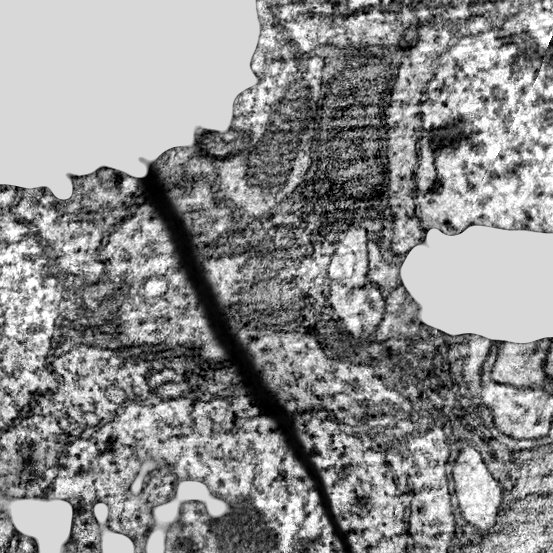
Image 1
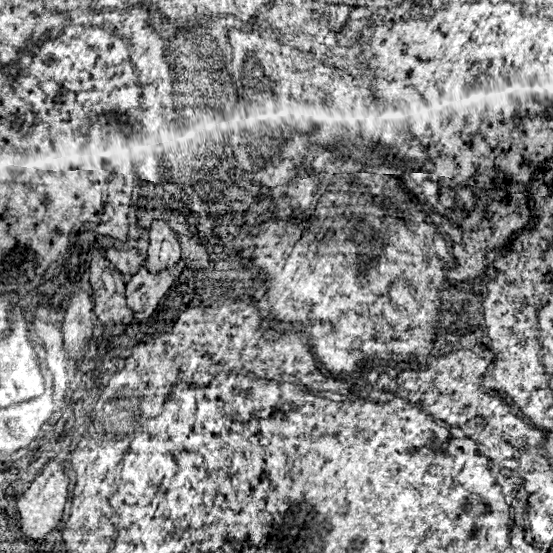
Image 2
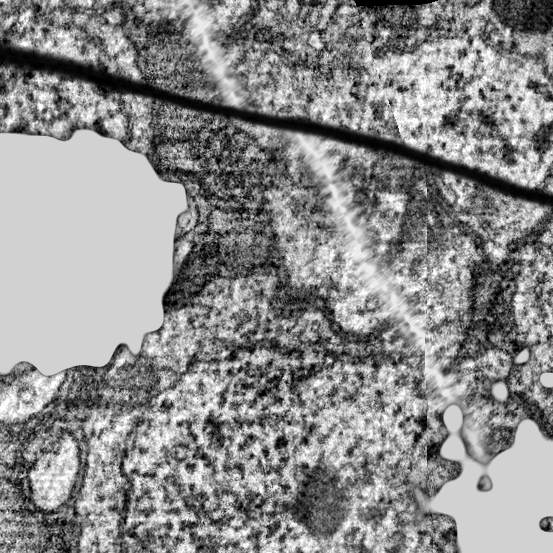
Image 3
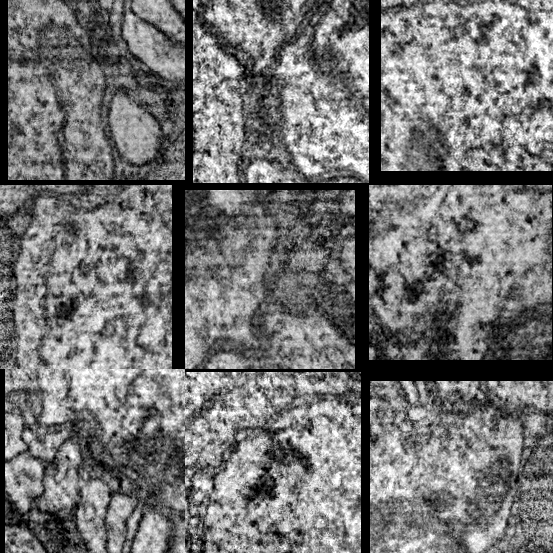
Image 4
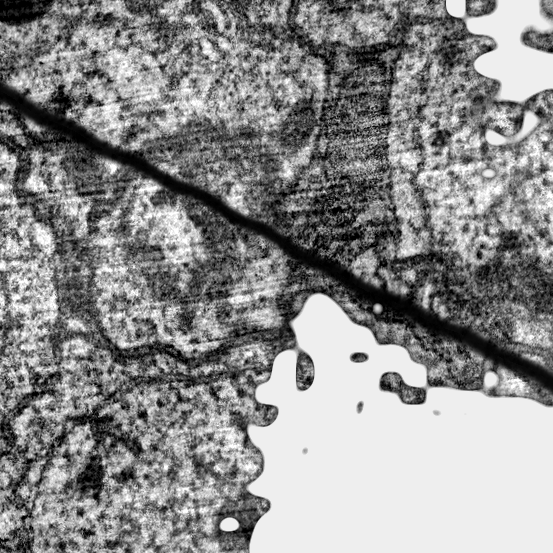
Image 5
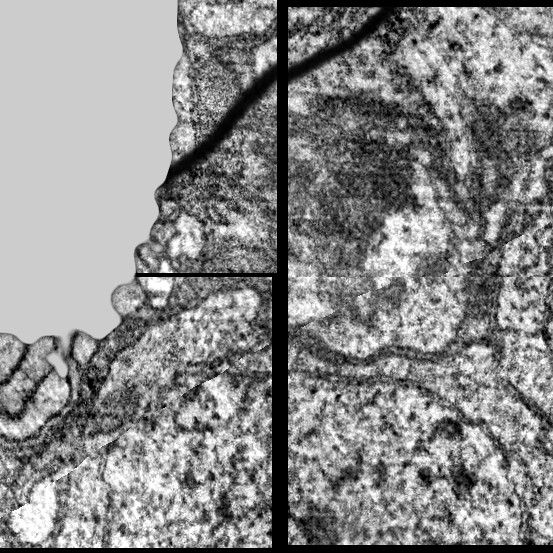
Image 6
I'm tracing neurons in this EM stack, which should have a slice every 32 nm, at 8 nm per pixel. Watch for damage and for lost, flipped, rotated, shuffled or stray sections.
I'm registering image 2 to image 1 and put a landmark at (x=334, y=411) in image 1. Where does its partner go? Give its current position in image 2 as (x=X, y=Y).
(x=168, y=387)

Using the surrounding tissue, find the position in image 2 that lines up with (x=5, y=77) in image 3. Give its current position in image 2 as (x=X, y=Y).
(x=23, y=125)

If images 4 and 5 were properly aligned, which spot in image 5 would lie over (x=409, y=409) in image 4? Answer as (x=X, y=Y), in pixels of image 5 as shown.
(x=219, y=39)

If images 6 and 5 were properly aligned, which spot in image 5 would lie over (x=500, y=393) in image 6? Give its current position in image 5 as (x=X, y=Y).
(x=54, y=391)

